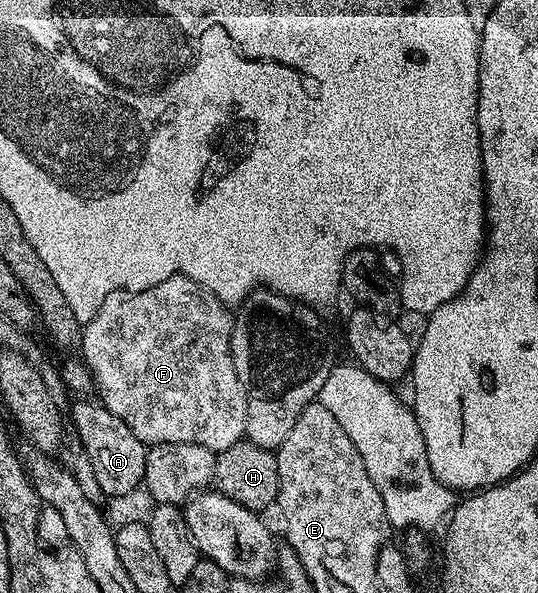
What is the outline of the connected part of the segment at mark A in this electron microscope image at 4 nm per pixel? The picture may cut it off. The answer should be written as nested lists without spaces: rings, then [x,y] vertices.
[[[78,400],[72,408],[72,422],[78,434],[77,441],[85,448],[96,473],[97,484],[101,488],[103,497],[113,499],[131,492],[145,481],[146,451],[135,433],[128,428],[124,420],[120,420],[115,413],[109,412],[106,406],[95,402],[90,404]]]

